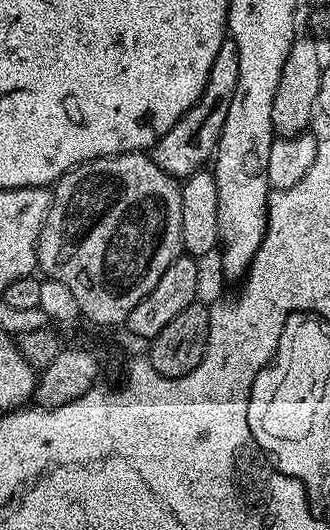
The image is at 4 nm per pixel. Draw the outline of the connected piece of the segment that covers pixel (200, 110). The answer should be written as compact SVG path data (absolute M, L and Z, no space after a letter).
M225 38L222 49L218 49L218 57L214 57L214 65L210 69L210 77L206 81L206 89L202 97L167 133L158 140L150 154L154 165L171 175L177 181L183 181L195 171L201 170L204 163L216 154L216 146L222 133L222 125L226 125L226 113L230 113L230 101L234 101L234 93L238 89L238 49L232 38Z

